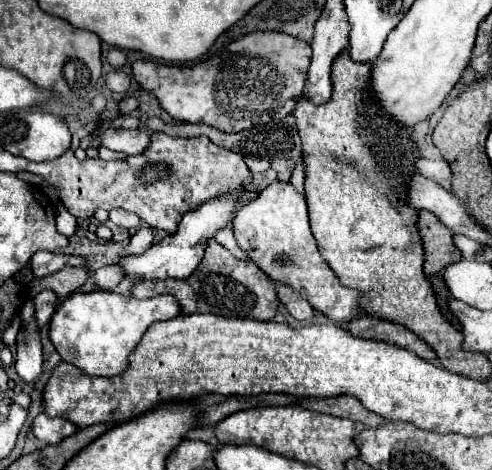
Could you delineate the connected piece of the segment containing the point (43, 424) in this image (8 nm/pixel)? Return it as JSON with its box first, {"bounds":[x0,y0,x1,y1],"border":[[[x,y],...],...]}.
{"bounds":[32,413,76,445],"border":[[[40,413],[40,415],[34,419],[32,431],[34,431],[34,435],[36,435],[42,443],[54,445],[54,443],[64,441],[68,435],[74,435],[74,433],[76,433],[76,425],[70,423],[70,421],[64,419],[64,417],[48,417],[46,413]]]}

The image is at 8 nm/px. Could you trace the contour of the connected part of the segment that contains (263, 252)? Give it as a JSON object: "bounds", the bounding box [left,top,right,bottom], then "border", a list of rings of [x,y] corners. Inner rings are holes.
{"bounds":[232,181,364,323],"border":[[[274,181],[260,195],[244,205],[232,225],[234,237],[242,251],[274,281],[282,281],[296,289],[316,311],[320,311],[330,321],[350,323],[364,315],[362,293],[358,289],[348,289],[340,283],[336,273],[324,261],[318,251],[316,239],[310,231],[308,211],[304,195],[294,189],[292,183]]]}

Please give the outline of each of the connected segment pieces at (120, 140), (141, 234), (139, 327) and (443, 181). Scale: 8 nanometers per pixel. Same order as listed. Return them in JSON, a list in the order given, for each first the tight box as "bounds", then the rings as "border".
[{"bounds":[100,129,150,157],"border":[[[110,129],[100,133],[100,139],[104,147],[126,157],[140,155],[150,145],[150,133],[142,129]]]},{"bounds":[120,227,154,255],"border":[[[142,227],[142,229],[138,229],[130,237],[130,243],[120,251],[120,255],[138,255],[138,253],[144,253],[152,243],[154,243],[152,229],[150,227]]]},{"bounds":[50,291,180,377],"border":[[[92,291],[72,293],[64,299],[50,319],[50,341],[64,361],[80,367],[88,375],[114,377],[128,369],[128,357],[134,353],[152,323],[168,321],[180,315],[180,305],[172,295],[136,299],[132,295]]]},{"bounds":[416,159,452,189],"border":[[[418,159],[416,167],[420,175],[440,183],[444,189],[452,187],[452,169],[446,159]]]}]

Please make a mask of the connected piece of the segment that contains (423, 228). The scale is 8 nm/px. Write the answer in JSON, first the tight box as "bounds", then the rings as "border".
{"bounds":[418,211,462,277],"border":[[[420,211],[418,229],[420,229],[424,251],[426,251],[424,273],[428,277],[442,273],[448,265],[462,259],[458,247],[452,241],[454,233],[448,231],[448,227],[444,227],[436,219],[436,215],[432,215],[430,211]]]}

